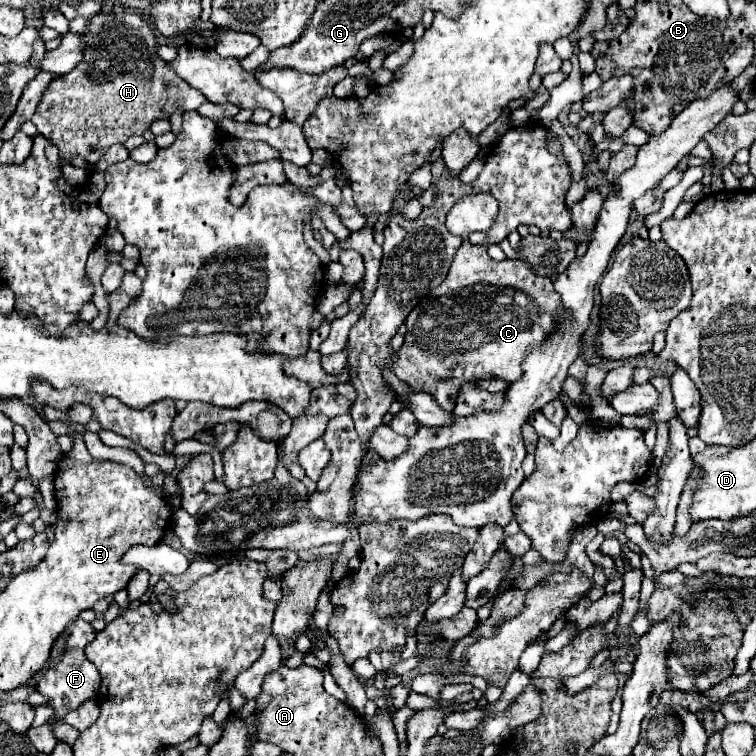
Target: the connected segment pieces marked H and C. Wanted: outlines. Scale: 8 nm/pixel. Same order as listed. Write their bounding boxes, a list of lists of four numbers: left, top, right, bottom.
[[32,14,206,164],[392,240,560,412]]

